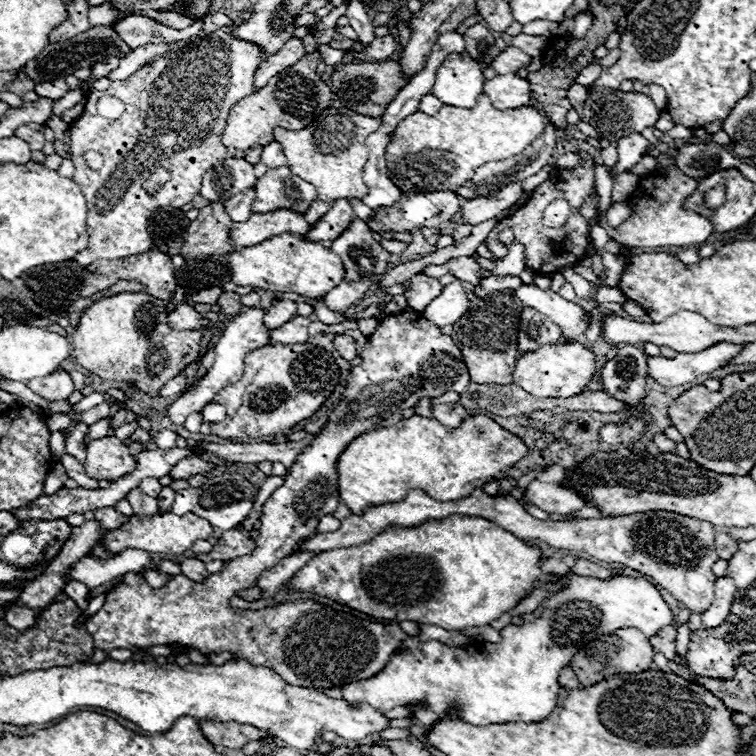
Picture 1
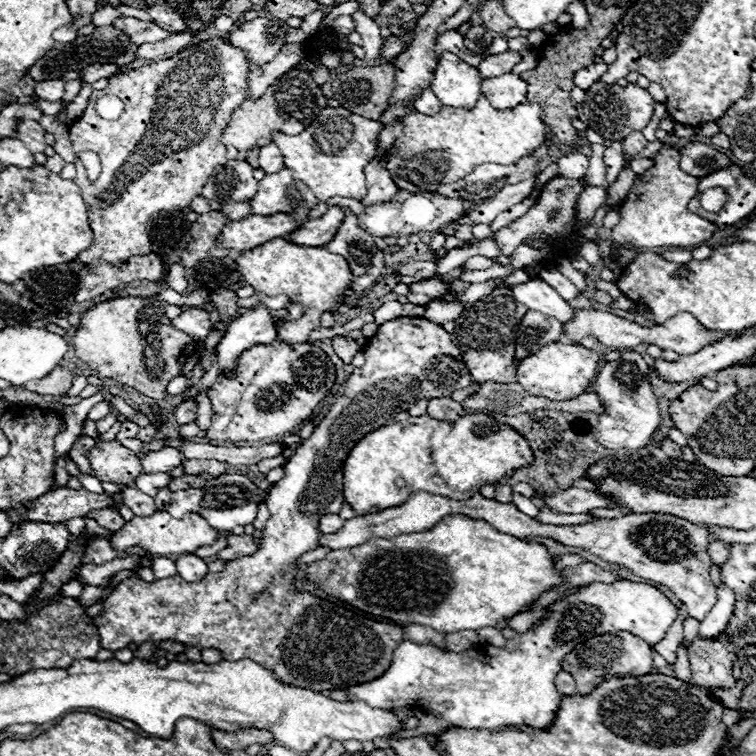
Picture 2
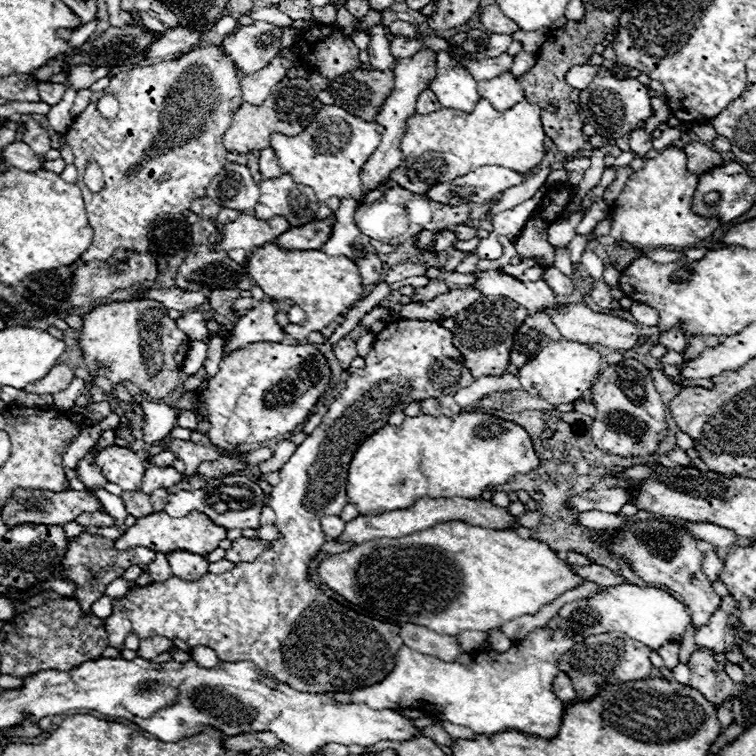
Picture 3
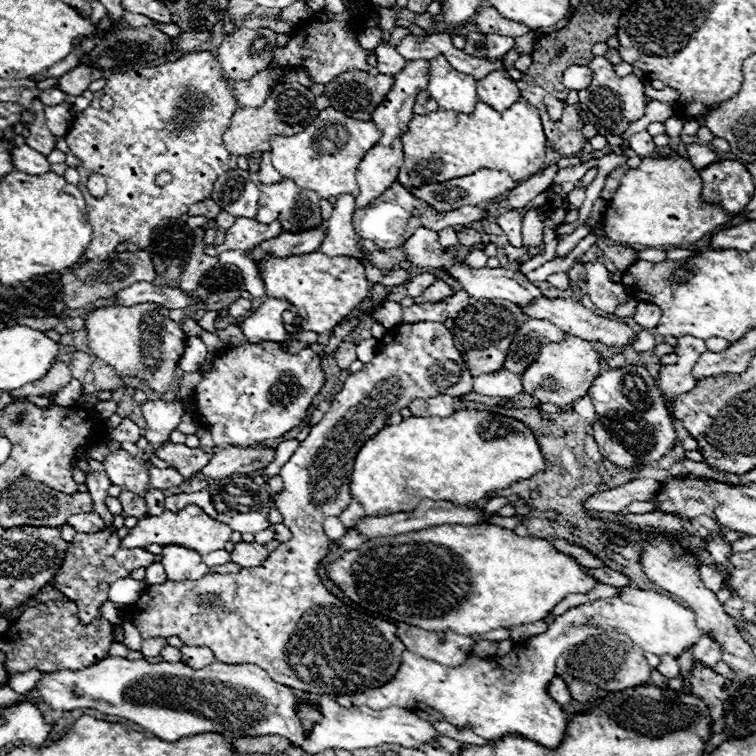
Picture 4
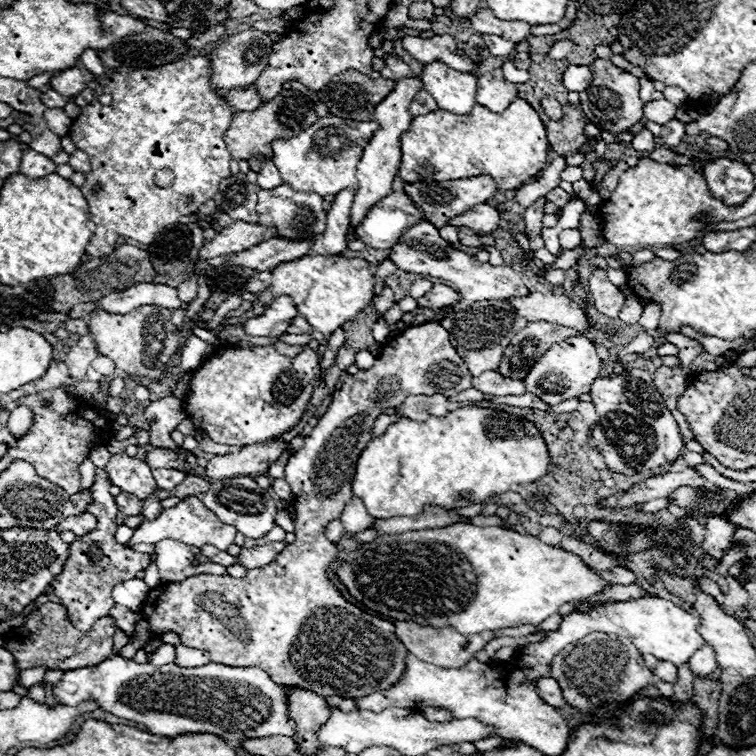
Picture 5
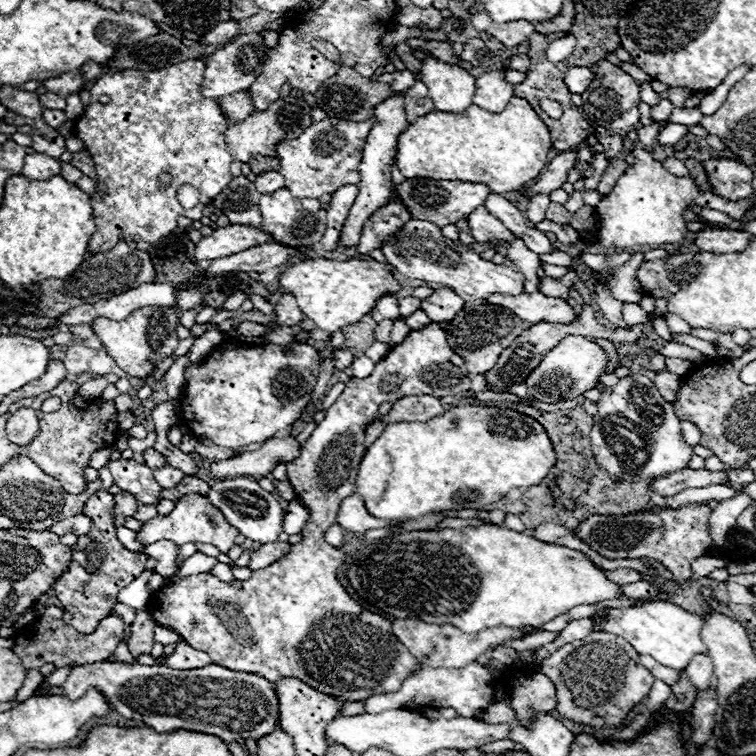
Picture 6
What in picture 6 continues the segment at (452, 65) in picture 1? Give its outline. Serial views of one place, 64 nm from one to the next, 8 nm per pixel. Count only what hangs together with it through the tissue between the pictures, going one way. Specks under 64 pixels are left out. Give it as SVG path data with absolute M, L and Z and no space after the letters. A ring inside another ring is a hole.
M426 58L422 62L420 74L436 110L462 114L472 106L476 78L470 72L458 66L448 66L434 58Z

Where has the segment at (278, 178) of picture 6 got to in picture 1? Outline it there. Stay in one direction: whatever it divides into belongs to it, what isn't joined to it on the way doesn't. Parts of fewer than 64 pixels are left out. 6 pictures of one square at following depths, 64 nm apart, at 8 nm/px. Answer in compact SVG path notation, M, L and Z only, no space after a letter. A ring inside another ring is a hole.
M270 142L262 148L262 162L268 166L268 168L278 168L278 166L284 166L286 164L286 156L282 152L282 146L278 142Z

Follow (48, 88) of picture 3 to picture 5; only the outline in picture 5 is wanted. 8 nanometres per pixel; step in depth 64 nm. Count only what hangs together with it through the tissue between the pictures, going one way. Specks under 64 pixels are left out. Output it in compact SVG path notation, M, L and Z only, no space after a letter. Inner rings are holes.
M48 90L48 92L42 92L42 104L46 106L46 108L62 108L62 106L66 106L66 102L68 102L68 98L64 98L62 94L56 94L56 90Z

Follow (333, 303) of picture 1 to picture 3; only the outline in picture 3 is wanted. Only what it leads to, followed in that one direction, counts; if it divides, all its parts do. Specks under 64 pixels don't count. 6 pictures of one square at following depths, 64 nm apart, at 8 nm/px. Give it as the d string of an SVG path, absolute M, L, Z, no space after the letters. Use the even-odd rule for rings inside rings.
M342 198L340 208L334 212L334 214L336 214L336 224L334 224L334 228L332 228L332 238L322 246L322 250L324 250L326 254L342 254L342 256L348 256L348 258L358 266L362 284L364 284L364 286L374 286L374 284L378 284L378 282L384 280L382 272L386 274L386 270L382 268L382 260L376 256L378 252L372 248L370 238L364 236L364 234L358 230L356 222L354 222L354 212L356 212L356 200L352 200L352 198Z

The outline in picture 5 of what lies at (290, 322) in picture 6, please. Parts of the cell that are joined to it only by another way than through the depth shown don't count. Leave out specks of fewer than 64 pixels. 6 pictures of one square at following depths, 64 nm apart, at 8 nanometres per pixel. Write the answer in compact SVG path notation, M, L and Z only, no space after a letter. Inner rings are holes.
M280 296L280 298L274 298L264 308L262 316L246 320L242 326L248 336L266 336L266 338L278 340L282 334L286 334L288 320L294 318L296 314L298 314L298 310L296 310L292 298Z

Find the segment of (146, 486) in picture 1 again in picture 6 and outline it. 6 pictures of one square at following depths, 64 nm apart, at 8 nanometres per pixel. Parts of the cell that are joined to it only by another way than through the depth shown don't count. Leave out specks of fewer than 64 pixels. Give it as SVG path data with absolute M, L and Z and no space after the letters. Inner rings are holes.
M164 466L164 468L156 468L154 470L154 478L160 482L162 488L172 488L176 486L178 482L182 482L184 478L184 472L182 470L176 470L174 466Z

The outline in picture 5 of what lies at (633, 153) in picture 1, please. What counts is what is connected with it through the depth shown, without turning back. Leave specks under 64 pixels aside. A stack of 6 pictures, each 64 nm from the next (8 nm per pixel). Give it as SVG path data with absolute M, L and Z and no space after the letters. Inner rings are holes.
M644 128L642 132L638 132L638 134L632 138L632 146L634 146L634 150L638 150L638 152L642 152L642 154L650 154L650 152L656 148L652 132L648 132L646 128Z

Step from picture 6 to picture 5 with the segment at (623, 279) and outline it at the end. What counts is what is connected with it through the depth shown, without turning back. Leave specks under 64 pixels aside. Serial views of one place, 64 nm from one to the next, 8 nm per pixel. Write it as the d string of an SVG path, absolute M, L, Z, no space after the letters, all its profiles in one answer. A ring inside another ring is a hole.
M638 250L638 252L632 254L632 262L630 262L628 268L624 268L624 272L628 274L630 268L634 268L634 266L638 266L638 264L642 264L642 262L650 262L650 260L654 260L654 258L656 258L656 254L654 254L652 250Z

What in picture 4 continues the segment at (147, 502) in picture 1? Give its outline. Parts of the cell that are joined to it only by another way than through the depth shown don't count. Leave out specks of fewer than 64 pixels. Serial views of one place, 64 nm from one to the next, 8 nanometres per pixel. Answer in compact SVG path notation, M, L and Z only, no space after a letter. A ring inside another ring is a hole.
M122 492L122 494L118 496L118 500L120 500L126 516L144 518L144 516L148 514L148 506L146 506L144 496L138 496L138 494L132 494L132 492Z

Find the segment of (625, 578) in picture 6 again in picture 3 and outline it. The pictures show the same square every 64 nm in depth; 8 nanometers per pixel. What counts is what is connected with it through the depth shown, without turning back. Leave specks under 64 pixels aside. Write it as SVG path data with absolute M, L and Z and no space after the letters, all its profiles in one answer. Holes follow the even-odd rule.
M590 564L590 566L574 566L572 572L576 576L580 576L582 580L588 580L588 582L594 582L594 584L600 584L600 586L618 586L618 584L624 584L626 580L614 572L610 572L608 568L604 566L598 566L598 564Z

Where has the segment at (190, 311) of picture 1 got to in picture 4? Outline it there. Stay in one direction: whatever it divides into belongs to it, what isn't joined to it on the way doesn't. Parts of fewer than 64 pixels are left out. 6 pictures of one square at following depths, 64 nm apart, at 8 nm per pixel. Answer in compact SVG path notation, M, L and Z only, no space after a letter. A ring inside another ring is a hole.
M184 318L180 326L182 326L182 330L184 330L188 336L198 336L198 338L200 338L202 332L204 332L204 328L200 328L194 318Z

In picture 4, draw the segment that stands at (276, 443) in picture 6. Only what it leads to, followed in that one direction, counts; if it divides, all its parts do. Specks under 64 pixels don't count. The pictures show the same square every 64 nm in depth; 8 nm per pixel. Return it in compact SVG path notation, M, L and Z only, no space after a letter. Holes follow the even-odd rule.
M230 446L220 450L204 468L202 474L208 478L232 478L238 474L250 474L262 470L270 460L274 460L274 450L268 448L240 448Z

